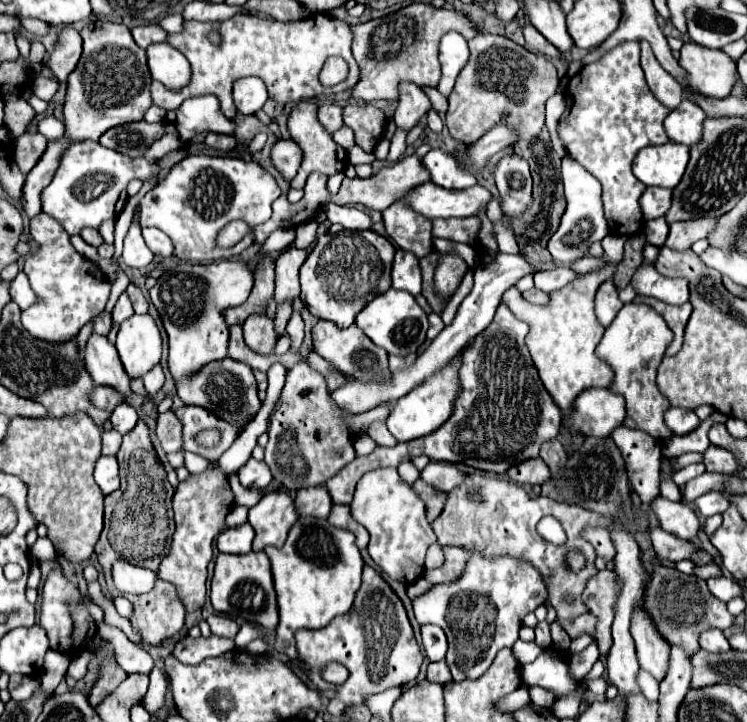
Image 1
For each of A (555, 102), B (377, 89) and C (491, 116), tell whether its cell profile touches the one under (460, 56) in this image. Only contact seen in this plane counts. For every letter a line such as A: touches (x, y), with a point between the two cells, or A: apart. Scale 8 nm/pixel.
A: apart
B: touches (438, 51)
C: touches (461, 69)

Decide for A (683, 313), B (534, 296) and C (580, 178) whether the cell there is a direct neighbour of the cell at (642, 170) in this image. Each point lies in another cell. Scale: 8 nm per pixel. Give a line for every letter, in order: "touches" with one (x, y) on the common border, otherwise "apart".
A: apart
B: apart
C: apart

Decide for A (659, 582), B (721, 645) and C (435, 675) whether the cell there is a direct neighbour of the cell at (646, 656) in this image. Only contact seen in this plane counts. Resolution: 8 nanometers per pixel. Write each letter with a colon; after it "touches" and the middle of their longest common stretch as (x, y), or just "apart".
A: touches (653, 624)
B: apart
C: apart

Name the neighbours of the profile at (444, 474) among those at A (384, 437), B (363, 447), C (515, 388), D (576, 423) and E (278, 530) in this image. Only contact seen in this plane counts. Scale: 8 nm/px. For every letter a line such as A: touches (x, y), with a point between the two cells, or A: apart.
A: apart
B: apart
C: touches (443, 461)
D: apart
E: apart

